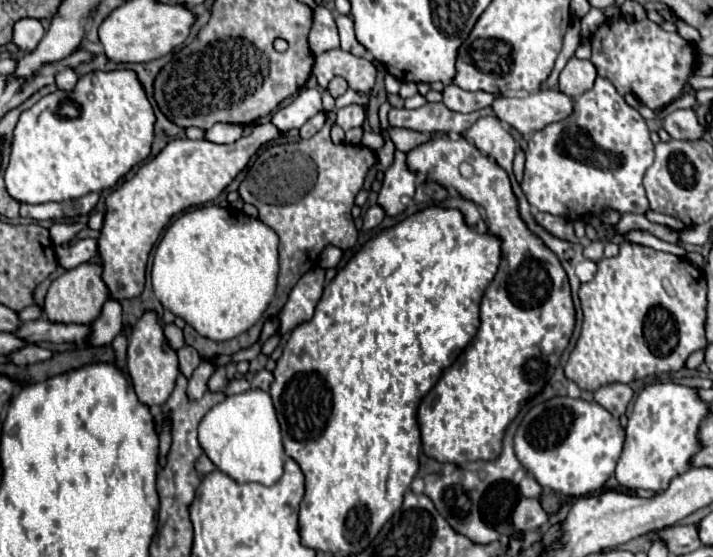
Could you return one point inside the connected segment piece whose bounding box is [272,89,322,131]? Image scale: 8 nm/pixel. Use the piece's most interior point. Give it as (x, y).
(309, 102)

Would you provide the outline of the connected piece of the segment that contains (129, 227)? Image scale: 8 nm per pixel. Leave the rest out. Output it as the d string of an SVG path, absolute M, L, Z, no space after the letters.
M260 123L250 135L244 135L230 145L216 145L208 139L174 139L152 161L144 163L132 179L112 191L106 199L106 221L98 239L104 267L102 279L108 285L110 295L118 301L138 297L144 289L150 249L168 221L188 207L198 207L216 199L264 143L280 137L286 137L286 133L278 131L272 123Z

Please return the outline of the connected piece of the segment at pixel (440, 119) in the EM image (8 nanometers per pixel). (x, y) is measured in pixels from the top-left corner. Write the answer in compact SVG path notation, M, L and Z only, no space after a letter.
M426 103L420 109L390 109L390 125L392 127L406 127L420 133L462 133L466 131L478 117L492 115L492 109L486 107L474 113L454 113L444 103Z

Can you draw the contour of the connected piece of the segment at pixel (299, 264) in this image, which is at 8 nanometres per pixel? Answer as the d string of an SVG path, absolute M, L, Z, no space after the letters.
M332 113L328 115L326 125L310 141L268 147L256 157L240 183L238 193L244 203L252 203L258 209L258 219L272 227L280 237L278 289L264 319L280 313L296 281L318 265L318 257L326 245L350 249L358 239L350 209L354 207L354 197L362 189L366 173L376 163L376 157L364 145L334 145L330 141L330 123Z

